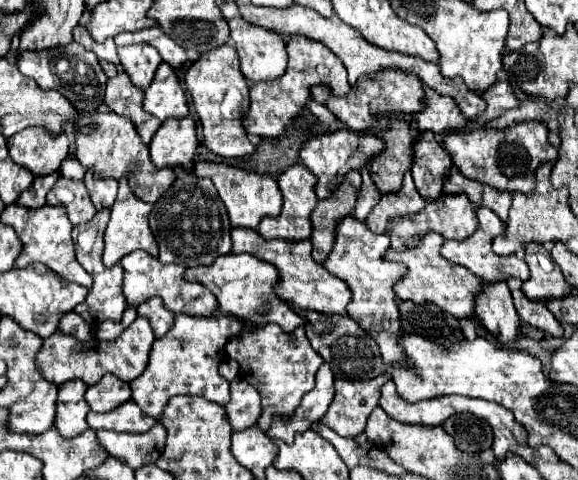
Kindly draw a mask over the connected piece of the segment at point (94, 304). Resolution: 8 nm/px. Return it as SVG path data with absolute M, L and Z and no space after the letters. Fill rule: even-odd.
M103 209L103 211L97 211L95 217L87 223L87 225L79 225L79 227L73 227L73 233L75 233L75 255L77 255L77 261L83 265L83 269L93 277L93 287L89 289L89 295L85 299L85 303L77 305L73 311L79 313L87 323L89 327L97 327L99 323L107 321L107 319L113 319L113 321L119 321L123 317L123 311L127 307L125 303L125 295L121 291L121 285L123 285L123 267L121 265L113 265L111 269L105 267L101 263L101 255L103 255L103 231L107 227L107 221L109 221L109 211ZM85 229L97 229L97 237L95 237L95 243L91 245L89 251L83 251L79 245L77 245L77 235Z

